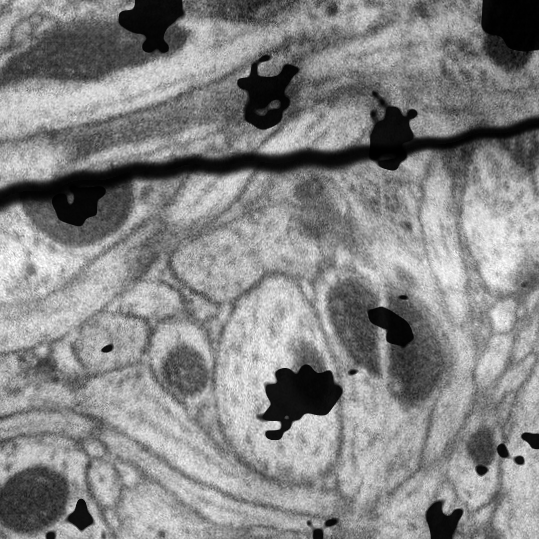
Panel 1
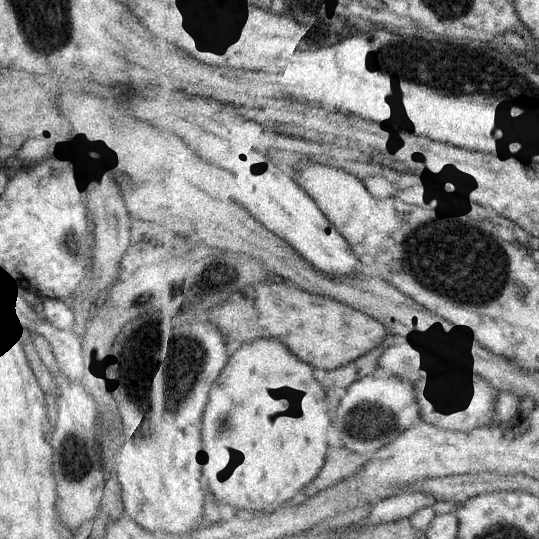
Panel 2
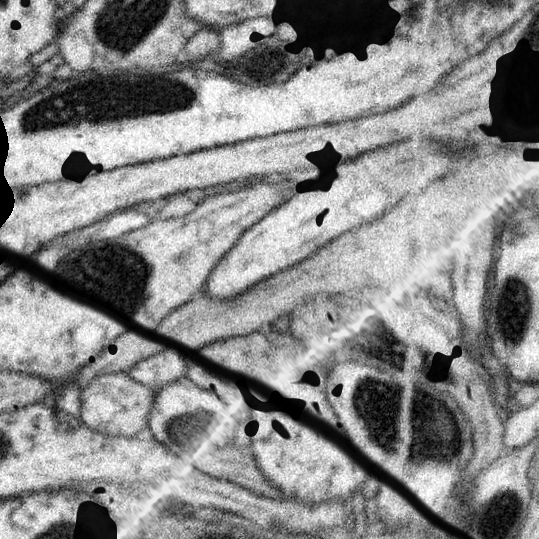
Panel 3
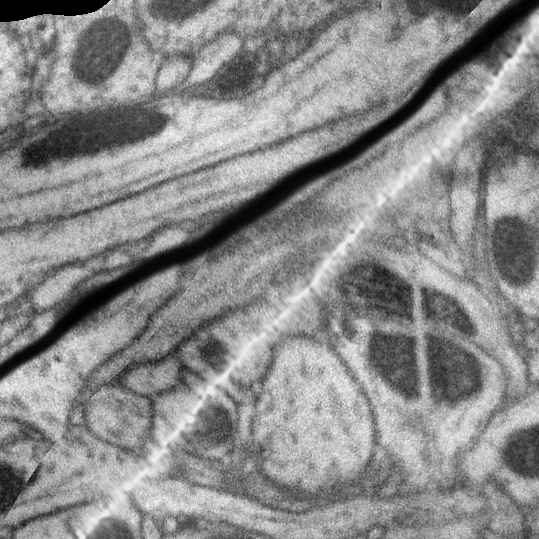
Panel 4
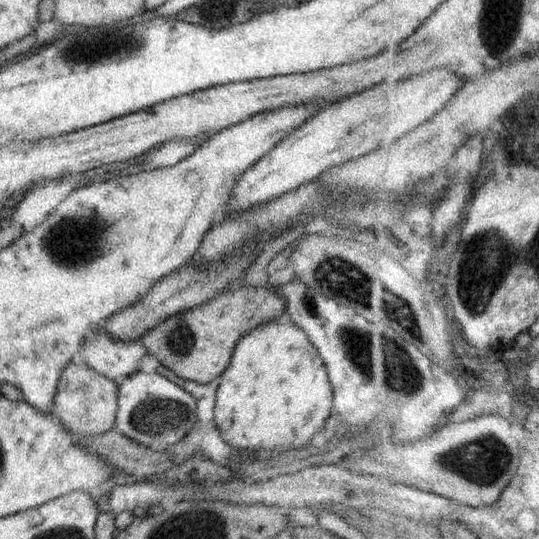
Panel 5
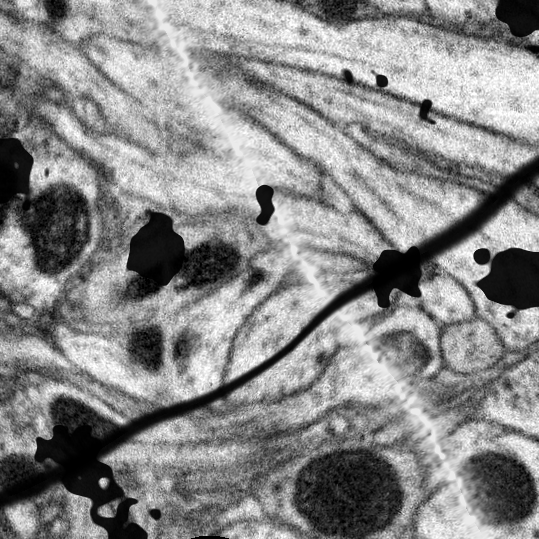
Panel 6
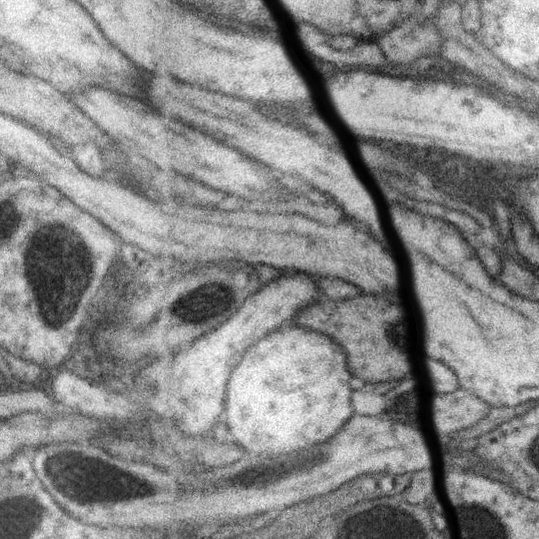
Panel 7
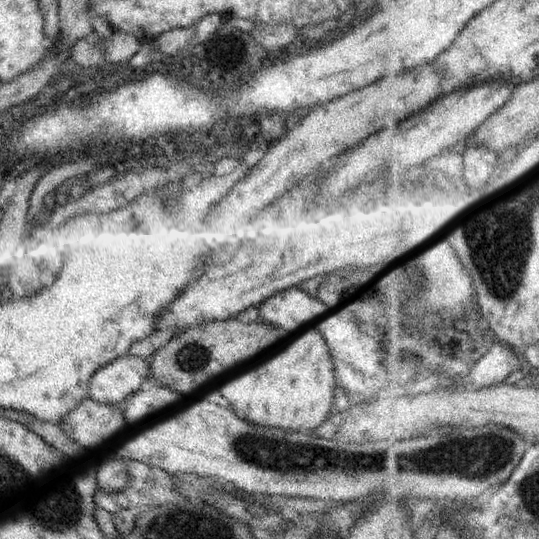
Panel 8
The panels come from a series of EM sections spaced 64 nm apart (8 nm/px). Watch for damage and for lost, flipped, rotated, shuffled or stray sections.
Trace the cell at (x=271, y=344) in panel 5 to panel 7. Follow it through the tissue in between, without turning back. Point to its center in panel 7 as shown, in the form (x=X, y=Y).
(x=288, y=398)

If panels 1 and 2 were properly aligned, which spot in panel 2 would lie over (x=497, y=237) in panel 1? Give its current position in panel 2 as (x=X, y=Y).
(x=54, y=242)

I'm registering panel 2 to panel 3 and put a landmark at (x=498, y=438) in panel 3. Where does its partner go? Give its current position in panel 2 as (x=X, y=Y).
(x=83, y=360)

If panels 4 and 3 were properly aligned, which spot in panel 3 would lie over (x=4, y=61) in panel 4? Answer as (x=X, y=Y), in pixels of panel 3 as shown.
(x=38, y=10)

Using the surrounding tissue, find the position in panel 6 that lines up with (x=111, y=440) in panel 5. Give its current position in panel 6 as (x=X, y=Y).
(x=441, y=382)

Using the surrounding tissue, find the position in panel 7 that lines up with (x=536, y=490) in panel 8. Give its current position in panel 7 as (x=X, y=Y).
(x=25, y=511)

